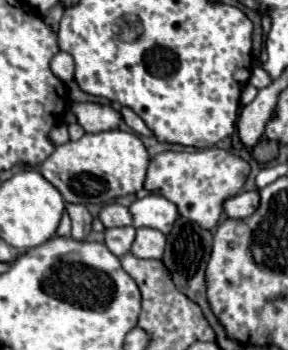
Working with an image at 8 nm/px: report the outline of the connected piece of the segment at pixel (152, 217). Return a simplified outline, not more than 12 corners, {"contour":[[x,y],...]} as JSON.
{"contour":[[163,196],[129,206],[133,226],[169,234],[179,210]]}

